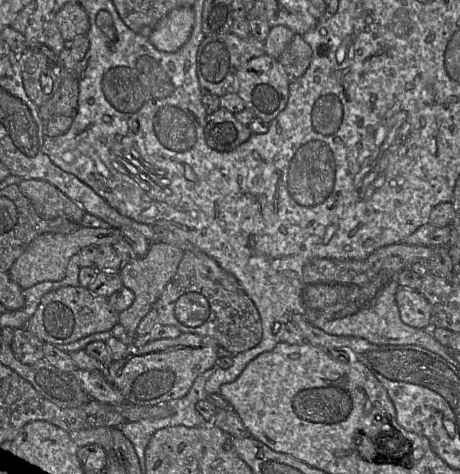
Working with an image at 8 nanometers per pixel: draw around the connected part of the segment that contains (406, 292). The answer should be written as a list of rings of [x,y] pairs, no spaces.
[[[399,287],[396,303],[403,323],[422,330],[431,329],[432,307],[419,291]]]

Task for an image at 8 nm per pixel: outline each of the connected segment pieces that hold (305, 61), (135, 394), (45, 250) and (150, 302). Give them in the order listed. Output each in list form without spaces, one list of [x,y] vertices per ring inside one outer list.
[[[295,34],[277,59],[282,64],[291,82],[300,78],[309,68],[312,60],[312,49],[302,36]]]
[[[182,333],[176,338],[155,340],[142,347],[129,346],[124,358],[112,361],[106,367],[106,379],[124,395],[128,403],[156,405],[185,396],[195,379],[216,365],[219,349],[220,347],[213,338],[194,333]]]
[[[80,226],[69,234],[44,233],[34,239],[24,253],[11,266],[10,277],[23,289],[45,281],[59,281],[65,277],[69,260],[86,246],[111,245],[124,239],[118,228]]]
[[[152,242],[148,253],[144,257],[139,257],[133,262],[123,264],[119,270],[123,285],[135,294],[132,305],[119,312],[119,323],[129,334],[137,335],[136,330],[139,323],[148,314],[168,283],[172,280],[183,257],[183,253],[184,251],[176,246],[163,242]]]

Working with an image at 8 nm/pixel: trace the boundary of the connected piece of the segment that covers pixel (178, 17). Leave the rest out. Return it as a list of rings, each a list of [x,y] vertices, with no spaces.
[[[180,7],[169,12],[148,36],[160,51],[174,52],[189,38],[195,22],[193,7]]]

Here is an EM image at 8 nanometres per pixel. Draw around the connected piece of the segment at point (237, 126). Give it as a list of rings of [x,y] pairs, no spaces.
[[[220,107],[207,114],[205,138],[207,144],[216,151],[232,151],[245,143],[251,135],[248,126],[240,123],[227,109]]]

